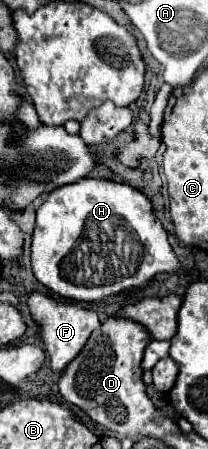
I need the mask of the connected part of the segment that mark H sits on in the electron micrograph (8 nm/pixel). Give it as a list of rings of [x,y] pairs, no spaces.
[[[85,177],[53,189],[37,209],[37,225],[31,241],[31,265],[35,277],[55,295],[73,301],[99,301],[125,289],[147,285],[157,273],[177,273],[183,263],[169,245],[167,231],[153,215],[151,201],[127,183]]]

